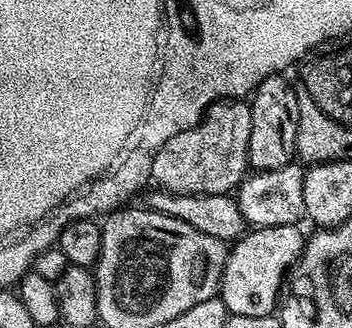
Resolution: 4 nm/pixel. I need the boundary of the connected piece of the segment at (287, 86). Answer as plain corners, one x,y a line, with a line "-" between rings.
284,73
267,76
251,95
251,140
249,165
254,171
270,170
290,165
297,148
297,91

